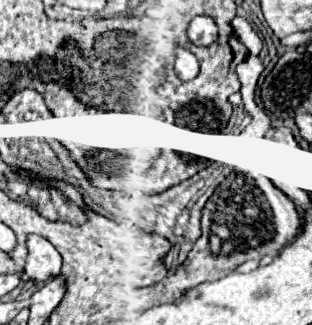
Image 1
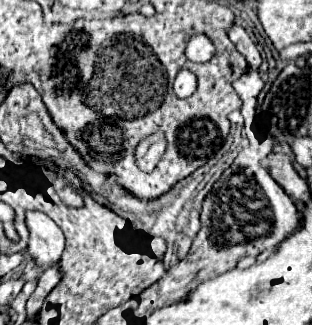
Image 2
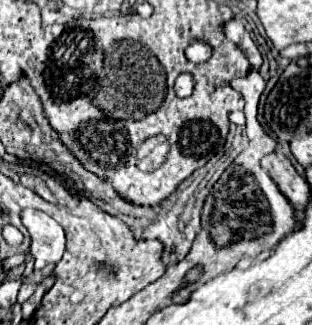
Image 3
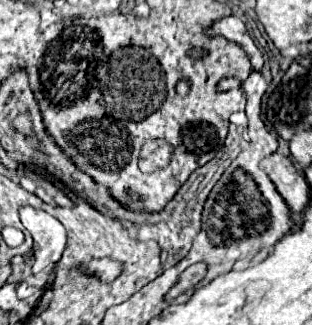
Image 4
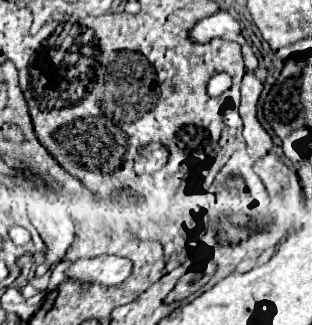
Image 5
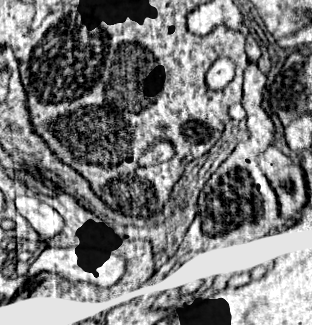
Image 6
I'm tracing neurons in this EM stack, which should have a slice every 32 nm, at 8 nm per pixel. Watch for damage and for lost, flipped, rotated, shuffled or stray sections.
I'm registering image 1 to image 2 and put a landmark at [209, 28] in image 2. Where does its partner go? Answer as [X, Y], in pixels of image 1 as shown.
[211, 13]

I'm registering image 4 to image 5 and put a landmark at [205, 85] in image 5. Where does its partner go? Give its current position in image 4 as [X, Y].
[212, 85]

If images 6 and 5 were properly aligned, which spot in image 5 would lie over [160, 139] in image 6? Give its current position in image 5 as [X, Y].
[156, 147]

